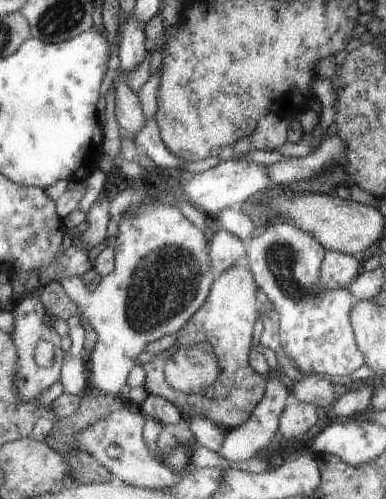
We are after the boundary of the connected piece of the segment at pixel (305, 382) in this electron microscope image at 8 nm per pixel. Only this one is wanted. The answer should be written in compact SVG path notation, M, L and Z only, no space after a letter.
M307 373L301 376L291 388L291 398L302 403L311 403L314 407L330 407L337 398L333 392L333 385L315 373Z

